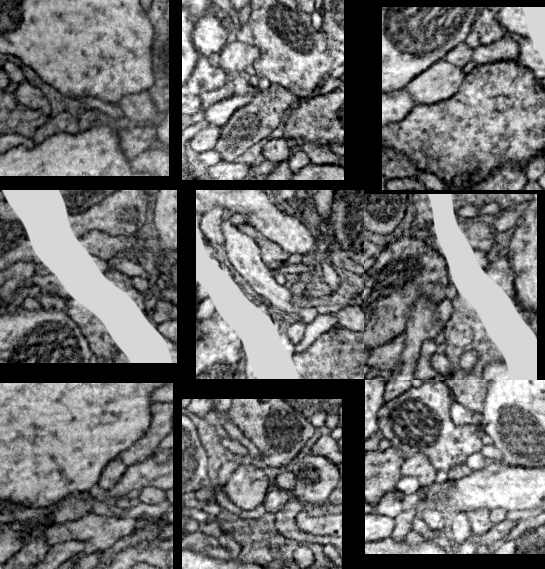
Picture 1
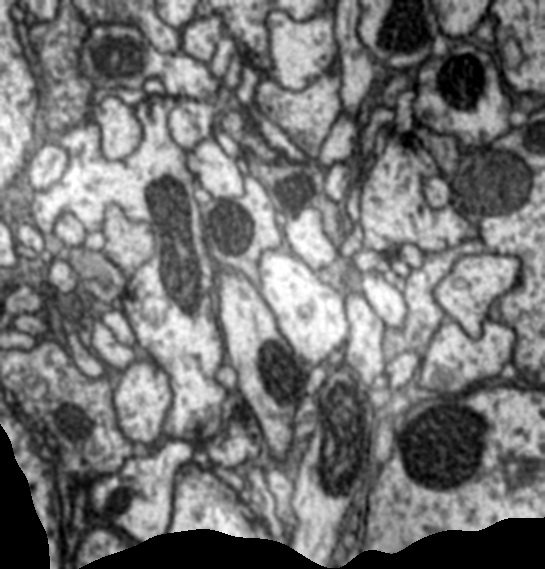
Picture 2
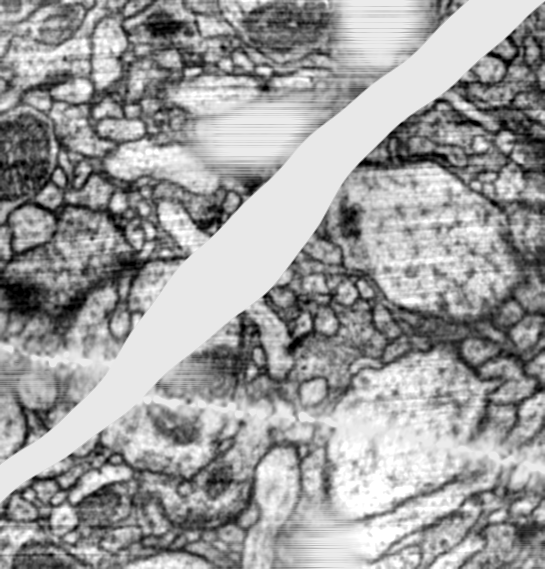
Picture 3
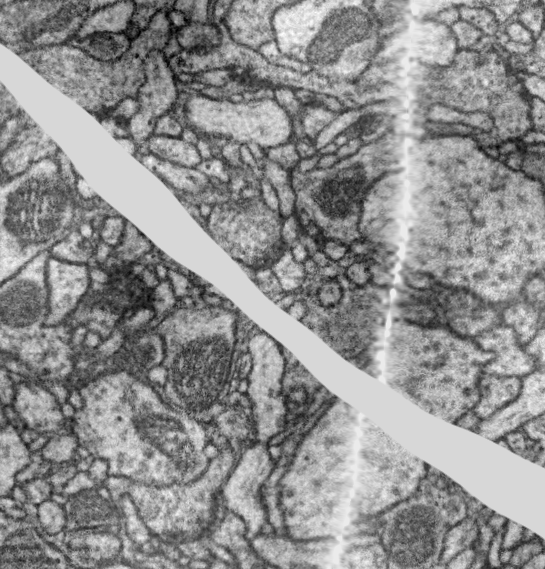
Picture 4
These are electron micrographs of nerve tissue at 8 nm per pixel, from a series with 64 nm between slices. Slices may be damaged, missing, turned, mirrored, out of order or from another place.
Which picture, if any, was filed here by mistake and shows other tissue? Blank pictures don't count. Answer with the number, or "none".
2

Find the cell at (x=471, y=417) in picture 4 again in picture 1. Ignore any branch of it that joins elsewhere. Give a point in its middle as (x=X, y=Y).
(x=114, y=472)

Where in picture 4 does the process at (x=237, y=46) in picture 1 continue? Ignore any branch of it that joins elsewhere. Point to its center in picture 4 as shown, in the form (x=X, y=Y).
(x=62, y=448)

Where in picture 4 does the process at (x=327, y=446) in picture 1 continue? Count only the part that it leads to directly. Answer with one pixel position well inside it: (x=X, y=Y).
(x=534, y=17)

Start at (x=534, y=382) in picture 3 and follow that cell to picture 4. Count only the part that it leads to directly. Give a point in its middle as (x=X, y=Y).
(x=512, y=362)

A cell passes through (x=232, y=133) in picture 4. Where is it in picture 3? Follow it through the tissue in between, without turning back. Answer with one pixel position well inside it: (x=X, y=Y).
(x=214, y=94)

